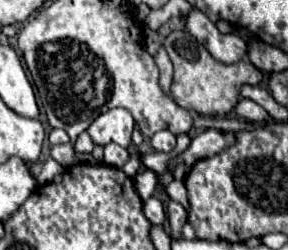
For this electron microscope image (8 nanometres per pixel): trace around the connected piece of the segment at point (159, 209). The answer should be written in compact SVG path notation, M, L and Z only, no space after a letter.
M149 198L145 200L145 216L151 224L163 224L165 222L165 208L163 208L163 202L159 198Z

